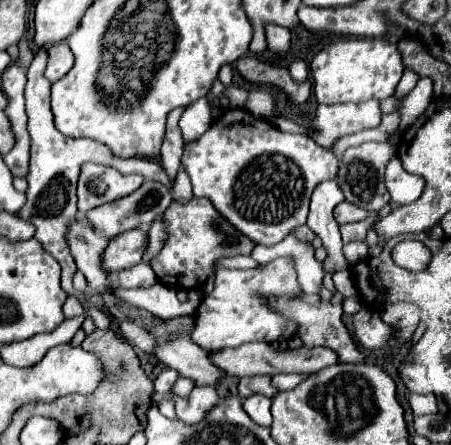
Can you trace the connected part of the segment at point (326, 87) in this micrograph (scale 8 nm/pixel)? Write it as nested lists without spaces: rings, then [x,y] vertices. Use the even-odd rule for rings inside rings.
[[[336,38],[314,56],[310,72],[314,78],[314,94],[320,104],[344,104],[392,96],[404,66],[396,44],[382,38]]]

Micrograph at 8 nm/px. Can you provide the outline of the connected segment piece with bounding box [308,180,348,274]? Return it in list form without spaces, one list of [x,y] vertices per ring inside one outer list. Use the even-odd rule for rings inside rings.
[[[324,180],[318,184],[318,188],[312,194],[310,202],[310,214],[308,214],[308,226],[318,234],[326,248],[326,260],[324,260],[324,272],[338,272],[348,266],[348,260],[342,252],[342,238],[338,232],[338,222],[332,216],[332,210],[336,204],[344,200],[344,194],[340,192],[340,186],[336,180]]]

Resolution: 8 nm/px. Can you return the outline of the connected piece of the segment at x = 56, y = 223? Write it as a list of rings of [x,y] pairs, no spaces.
[[[40,48],[34,56],[32,66],[28,68],[28,84],[26,84],[26,114],[28,114],[28,132],[32,138],[32,150],[30,150],[30,172],[28,172],[28,190],[26,190],[26,204],[20,210],[20,216],[36,226],[36,238],[42,242],[44,250],[50,252],[58,264],[62,266],[62,288],[68,296],[76,296],[82,304],[86,304],[88,294],[76,290],[72,286],[72,274],[76,272],[76,264],[70,256],[68,244],[66,244],[66,226],[78,216],[76,210],[76,182],[80,174],[80,166],[84,162],[98,162],[98,164],[110,164],[122,174],[140,174],[146,180],[162,182],[164,186],[172,188],[174,182],[168,178],[164,168],[158,162],[152,162],[148,158],[120,158],[114,156],[104,144],[94,142],[90,138],[70,138],[64,136],[54,126],[54,116],[50,110],[50,82],[44,78],[46,68],[46,50]]]

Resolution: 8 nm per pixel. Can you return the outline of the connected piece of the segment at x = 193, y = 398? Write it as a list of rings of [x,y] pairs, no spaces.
[[[196,386],[192,390],[192,394],[190,394],[188,400],[182,400],[182,398],[174,396],[172,392],[170,394],[158,394],[158,392],[154,394],[156,402],[160,402],[162,398],[174,398],[174,402],[176,402],[176,414],[178,414],[178,418],[184,424],[198,424],[220,402],[216,390],[210,388],[210,386],[204,386],[204,388]]]

